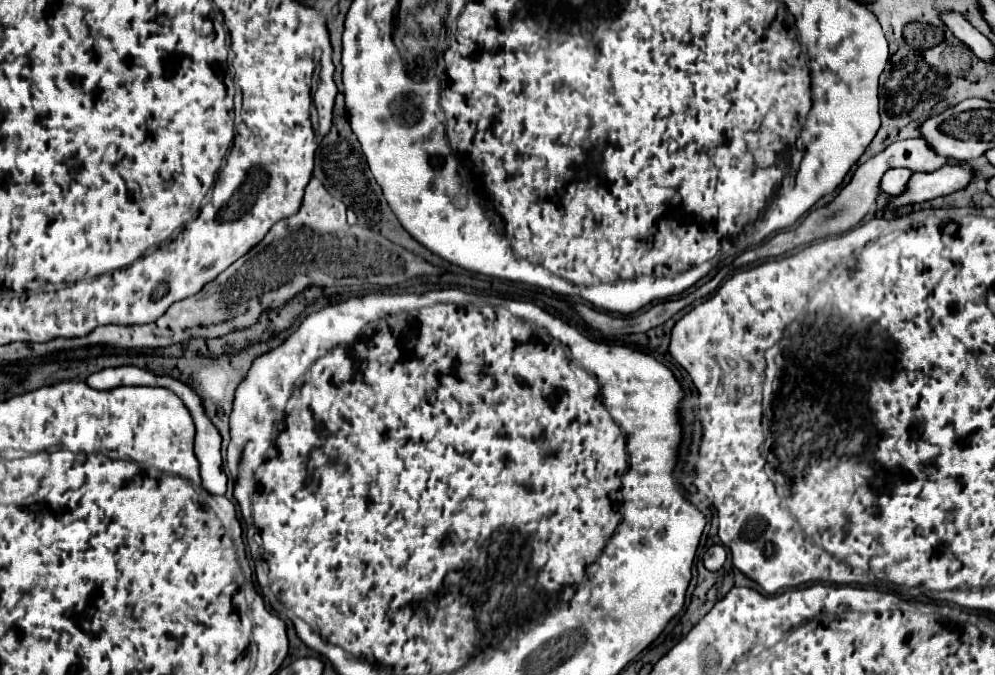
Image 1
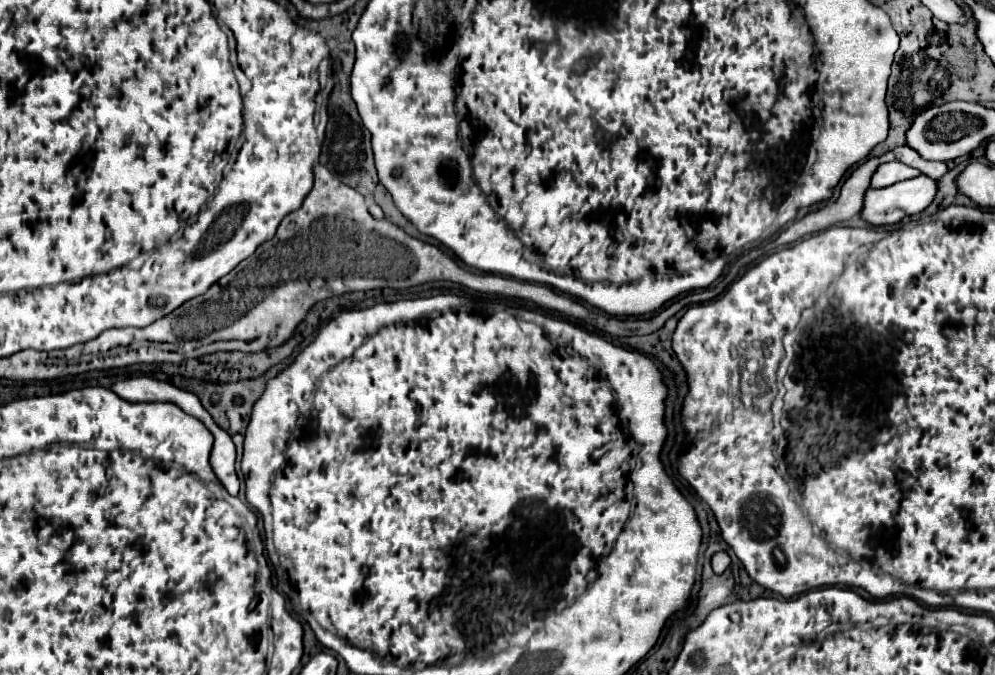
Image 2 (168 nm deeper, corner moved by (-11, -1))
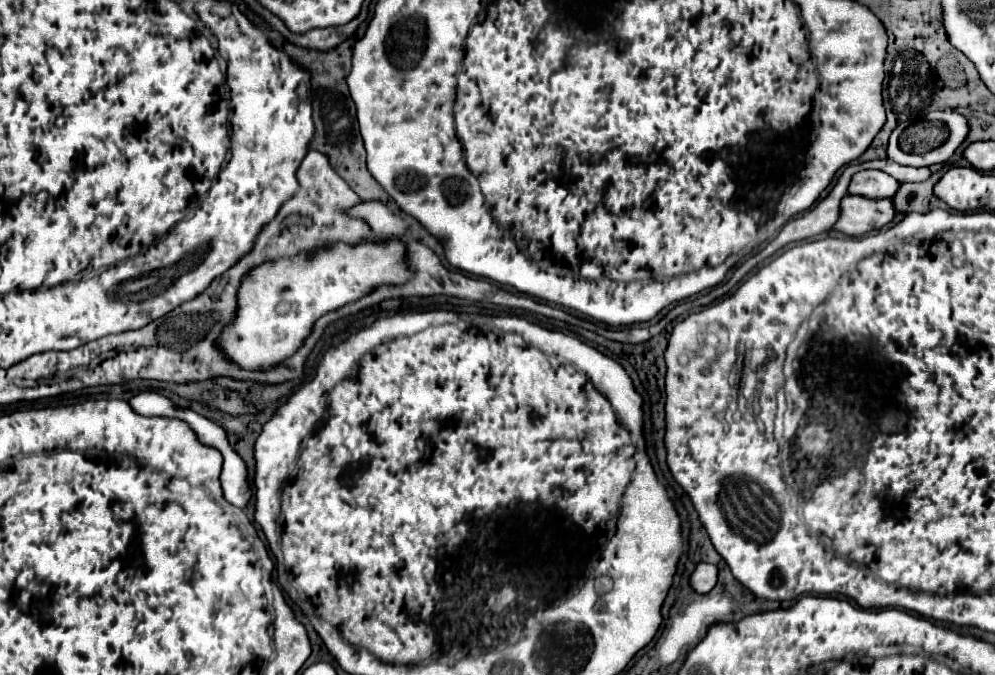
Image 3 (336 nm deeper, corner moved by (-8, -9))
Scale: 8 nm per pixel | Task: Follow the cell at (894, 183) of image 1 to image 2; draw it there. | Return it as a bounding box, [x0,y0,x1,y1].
[872,162,920,188]

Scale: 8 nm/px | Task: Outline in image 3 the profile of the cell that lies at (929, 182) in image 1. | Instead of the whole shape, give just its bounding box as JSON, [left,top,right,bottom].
[833,194,895,236]

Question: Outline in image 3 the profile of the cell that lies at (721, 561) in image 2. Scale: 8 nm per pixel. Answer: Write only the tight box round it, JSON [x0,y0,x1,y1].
[689,564,717,594]

